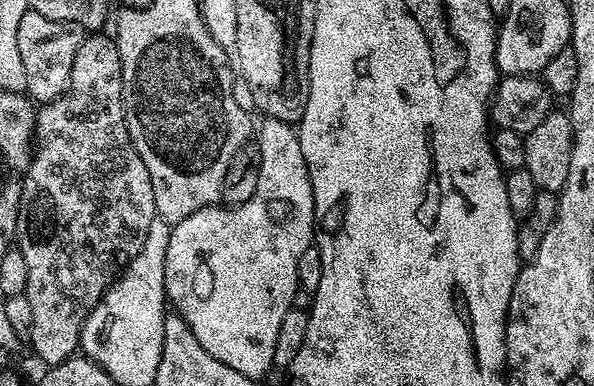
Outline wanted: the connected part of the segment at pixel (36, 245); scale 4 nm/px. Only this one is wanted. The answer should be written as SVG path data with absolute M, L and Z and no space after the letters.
M90 33L83 38L80 49L76 49L76 61L72 61L72 77L66 91L59 99L53 99L51 103L41 104L37 108L34 121L36 146L33 148L28 169L22 176L20 209L16 221L16 250L22 254L24 262L28 264L28 285L24 292L28 297L28 305L32 305L32 329L28 342L34 346L35 353L46 362L46 365L62 363L79 350L82 326L88 313L92 313L92 309L101 301L103 293L126 270L126 266L136 257L136 253L144 249L144 237L148 237L148 225L152 225L152 221L156 218L152 181L148 177L148 169L144 169L144 161L140 161L140 153L136 153L132 145L126 128L126 114L122 108L122 66L118 44L109 34L108 36L102 34L106 33Z

